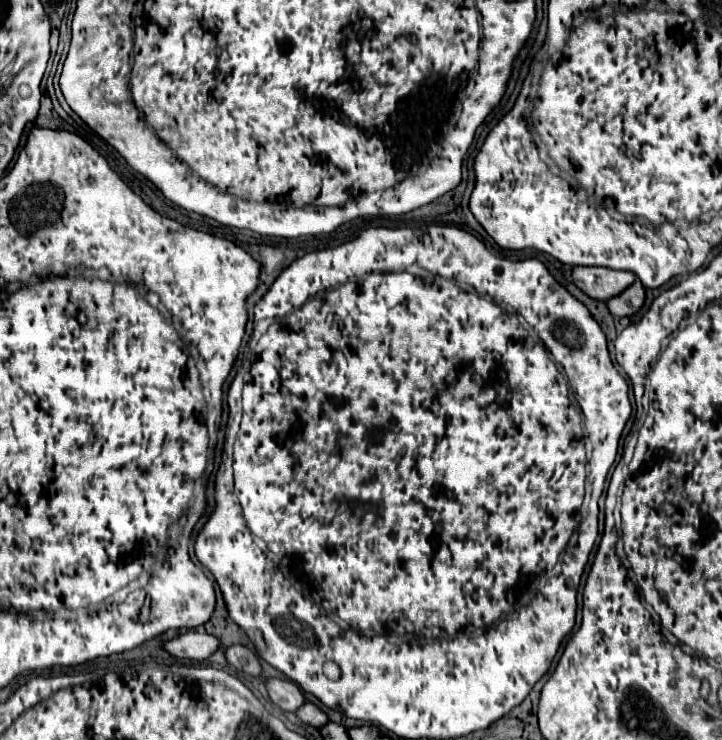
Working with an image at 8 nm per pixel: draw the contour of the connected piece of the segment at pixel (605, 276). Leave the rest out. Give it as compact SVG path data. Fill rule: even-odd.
M573 268L573 282L579 290L595 300L609 300L629 288L637 276L633 272L617 272L609 268Z

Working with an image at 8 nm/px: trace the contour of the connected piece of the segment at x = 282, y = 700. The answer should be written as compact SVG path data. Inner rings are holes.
M271 678L267 680L267 690L269 698L285 712L295 712L305 704L305 696L297 684L291 680L281 680L281 678Z

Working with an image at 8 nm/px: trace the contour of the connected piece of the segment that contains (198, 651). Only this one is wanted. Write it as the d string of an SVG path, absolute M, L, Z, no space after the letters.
M185 632L173 638L171 642L165 642L167 652L187 660L205 660L213 656L219 648L221 648L221 640L205 632Z

